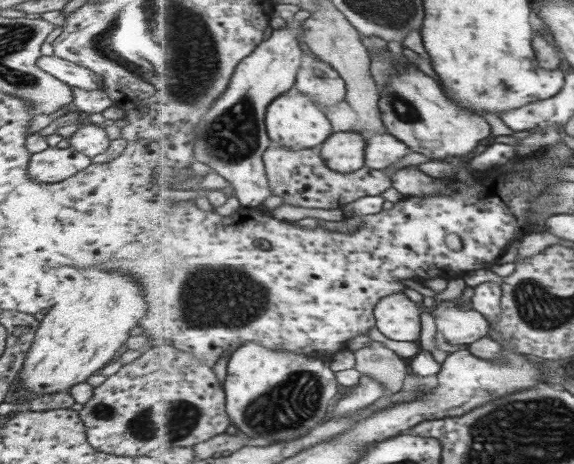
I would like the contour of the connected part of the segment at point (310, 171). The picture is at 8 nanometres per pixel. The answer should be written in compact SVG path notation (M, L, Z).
M273 144L265 151L264 162L274 195L282 197L285 204L297 207L342 209L357 199L368 195L381 195L383 191L393 187L391 175L367 165L354 172L332 170L321 157L319 147L293 151L283 145Z

